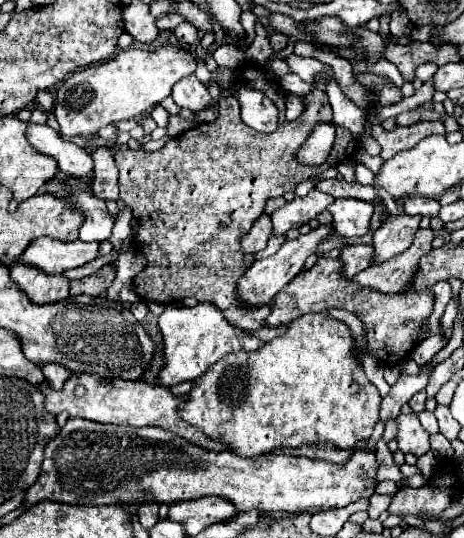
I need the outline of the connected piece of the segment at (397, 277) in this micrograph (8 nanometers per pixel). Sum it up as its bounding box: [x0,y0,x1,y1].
[350,229,434,293]

